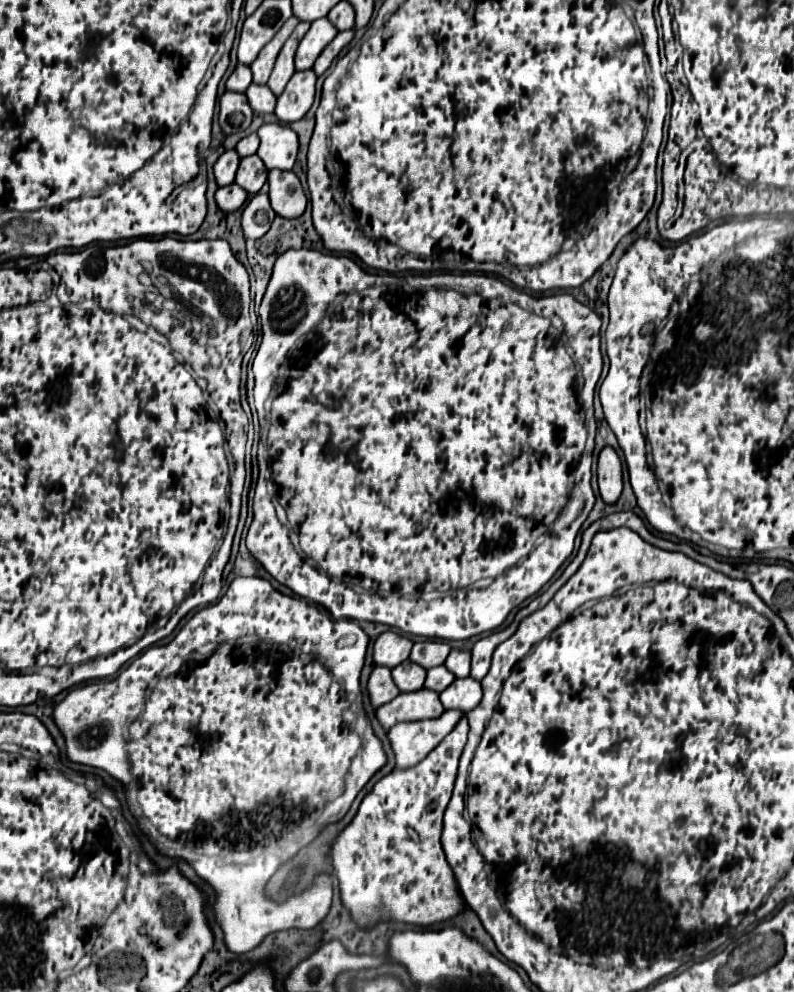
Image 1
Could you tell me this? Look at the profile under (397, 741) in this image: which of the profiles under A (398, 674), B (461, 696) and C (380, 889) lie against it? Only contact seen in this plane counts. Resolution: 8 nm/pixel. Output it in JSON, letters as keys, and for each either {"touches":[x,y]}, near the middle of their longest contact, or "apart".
{"A":"apart","B":{"touches":[456,709]},"C":{"touches":[433,748]}}

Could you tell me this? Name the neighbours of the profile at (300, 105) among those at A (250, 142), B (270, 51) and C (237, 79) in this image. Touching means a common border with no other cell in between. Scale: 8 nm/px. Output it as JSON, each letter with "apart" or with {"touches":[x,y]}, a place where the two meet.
{"A":"apart","B":"apart","C":"apart"}

